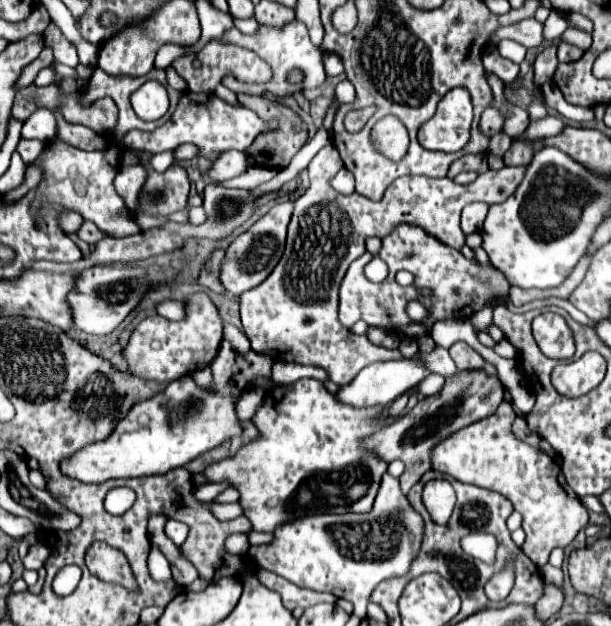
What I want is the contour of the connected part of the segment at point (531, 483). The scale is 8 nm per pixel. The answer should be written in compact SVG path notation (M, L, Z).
M503 402L495 414L457 430L451 438L443 438L445 442L435 446L431 454L431 470L449 474L461 482L495 490L509 498L513 508L523 516L523 530L527 538L521 550L531 558L531 562L535 562L537 568L543 568L553 548L565 548L573 542L577 532L587 526L589 512L567 486L557 462L513 434L511 422L515 416L513 408Z

